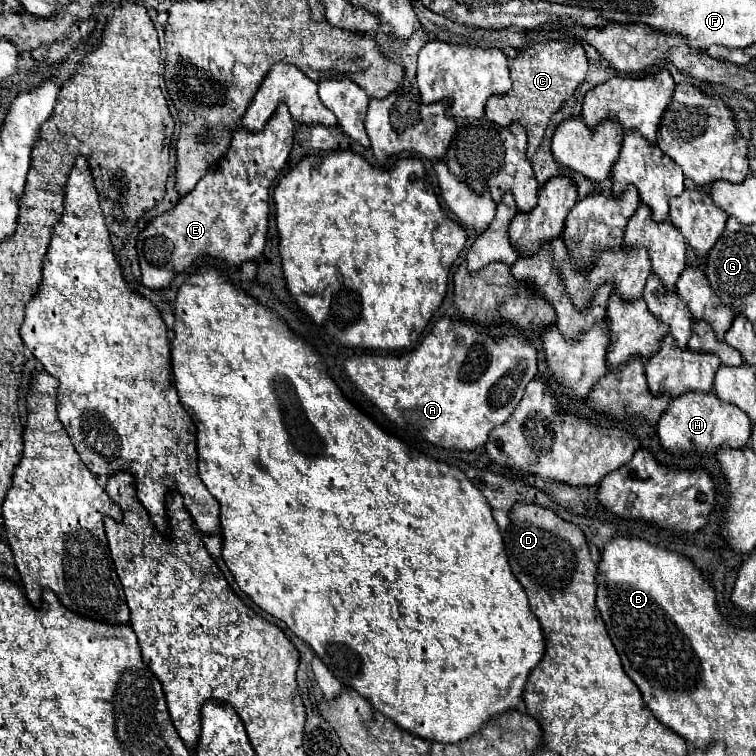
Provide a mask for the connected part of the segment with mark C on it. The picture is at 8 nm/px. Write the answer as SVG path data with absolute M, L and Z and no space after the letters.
M575 38L551 40L545 44L527 46L519 58L511 60L511 80L513 88L507 96L493 96L487 102L485 116L499 124L501 128L509 128L511 124L521 124L527 132L527 158L533 158L543 142L545 128L551 116L575 94L581 82L587 76L587 56L581 42Z

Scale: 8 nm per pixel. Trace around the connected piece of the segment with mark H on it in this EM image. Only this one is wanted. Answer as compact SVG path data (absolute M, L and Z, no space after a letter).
M687 392L687 396L679 396L679 400L673 400L667 408L667 412L661 416L657 424L657 434L661 440L663 450L671 454L689 456L691 450L697 450L701 446L703 452L717 454L717 450L729 446L729 448L745 448L751 436L751 422L739 408L731 408L731 404L723 404L715 394L703 396L699 392Z

